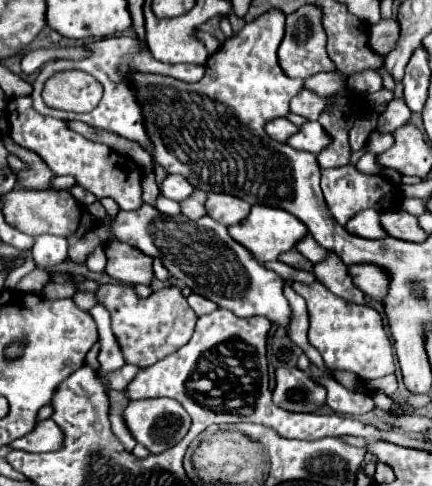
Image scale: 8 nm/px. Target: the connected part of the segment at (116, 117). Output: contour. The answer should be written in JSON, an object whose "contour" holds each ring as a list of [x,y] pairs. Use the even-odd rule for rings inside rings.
{"contour":[[[108,37],[108,39],[100,39],[100,41],[90,41],[84,45],[88,51],[90,51],[90,57],[82,59],[82,61],[70,61],[70,59],[60,59],[60,61],[50,61],[46,63],[38,75],[36,75],[36,81],[34,81],[34,93],[31,98],[34,99],[34,109],[42,115],[48,115],[48,117],[54,117],[54,119],[62,119],[62,121],[69,122],[72,119],[78,119],[78,121],[84,121],[88,123],[90,127],[96,127],[96,129],[102,129],[102,131],[112,131],[116,133],[118,137],[124,137],[124,139],[130,139],[130,141],[136,141],[140,143],[146,151],[152,153],[152,141],[150,141],[150,135],[144,127],[144,113],[142,113],[142,107],[136,99],[136,91],[130,83],[130,79],[126,77],[130,71],[140,71],[140,73],[160,73],[160,75],[168,75],[168,77],[174,77],[174,79],[180,79],[180,81],[186,81],[186,83],[196,83],[204,77],[206,73],[206,67],[204,65],[168,65],[168,63],[160,63],[152,57],[150,49],[140,43],[138,39],[134,37]],[[64,69],[80,69],[80,71],[86,71],[90,75],[94,75],[102,85],[104,85],[104,97],[102,101],[98,103],[98,107],[90,113],[84,113],[84,115],[78,115],[78,113],[70,113],[70,111],[62,111],[58,109],[50,109],[44,99],[42,99],[42,87],[46,83],[46,79],[58,71],[64,71]]]}

